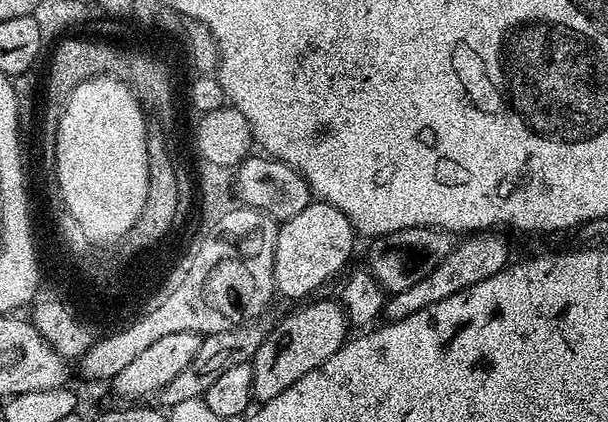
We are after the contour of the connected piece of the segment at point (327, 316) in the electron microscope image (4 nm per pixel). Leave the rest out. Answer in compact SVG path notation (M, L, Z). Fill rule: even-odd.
M337 301L309 302L302 304L307 304L307 306L302 306L299 310L284 315L274 327L271 325L266 331L266 339L260 344L258 351L254 353L252 388L254 389L254 397L259 403L280 396L280 392L284 392L284 388L292 388L292 384L296 384L296 380L300 380L300 376L308 376L308 372L320 368L320 364L324 364L324 360L328 360L328 356L335 354L348 340L346 312Z

